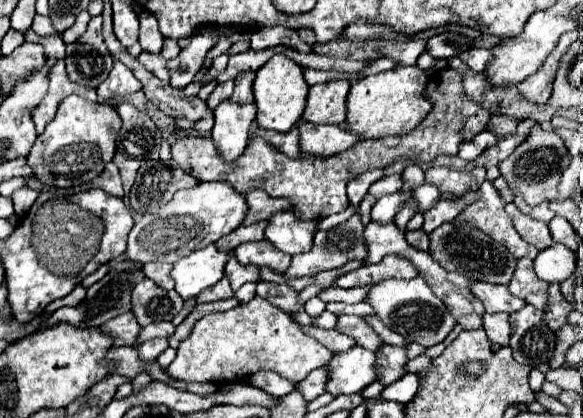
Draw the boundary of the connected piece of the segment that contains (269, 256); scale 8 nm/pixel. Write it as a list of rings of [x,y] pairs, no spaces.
[[[267,240],[259,242],[245,242],[233,250],[235,258],[241,264],[255,264],[255,266],[269,266],[273,272],[283,274],[283,270],[289,266],[291,256],[277,250],[273,244]]]

